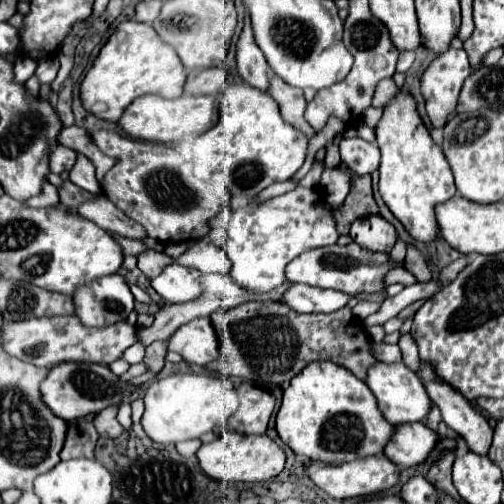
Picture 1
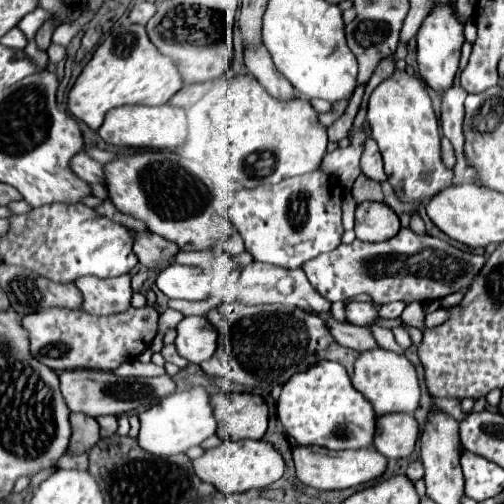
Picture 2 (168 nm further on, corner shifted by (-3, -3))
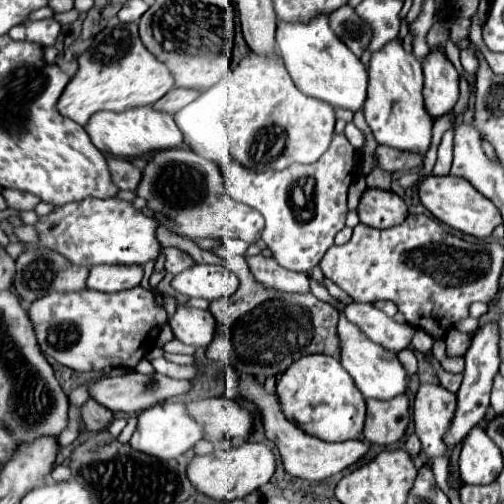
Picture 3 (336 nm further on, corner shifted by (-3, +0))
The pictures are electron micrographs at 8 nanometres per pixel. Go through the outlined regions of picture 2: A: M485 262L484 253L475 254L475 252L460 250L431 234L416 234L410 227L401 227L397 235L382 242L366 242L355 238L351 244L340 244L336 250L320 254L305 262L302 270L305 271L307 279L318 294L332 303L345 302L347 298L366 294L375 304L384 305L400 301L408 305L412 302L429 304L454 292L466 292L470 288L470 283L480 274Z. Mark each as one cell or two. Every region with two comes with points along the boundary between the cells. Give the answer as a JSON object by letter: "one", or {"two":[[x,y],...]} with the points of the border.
{"A":"one"}

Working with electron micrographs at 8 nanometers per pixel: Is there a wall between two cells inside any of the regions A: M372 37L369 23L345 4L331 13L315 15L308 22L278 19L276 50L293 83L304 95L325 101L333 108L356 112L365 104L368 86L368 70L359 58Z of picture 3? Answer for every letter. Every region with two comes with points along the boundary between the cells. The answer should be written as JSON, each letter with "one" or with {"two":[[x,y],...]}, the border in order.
{"A":{"two":[[330,13],[328,16],[334,33],[350,50],[360,57]]}}

